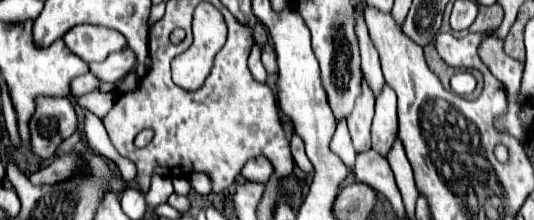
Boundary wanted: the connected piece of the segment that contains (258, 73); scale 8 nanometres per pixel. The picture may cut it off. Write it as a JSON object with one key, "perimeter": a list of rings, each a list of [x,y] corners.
{"perimeter":[[[254,45],[252,53],[250,53],[250,57],[248,57],[248,69],[250,69],[250,73],[252,73],[252,77],[254,77],[256,81],[260,81],[260,83],[266,81],[268,73],[266,73],[262,61],[260,61],[260,47],[258,47],[258,45]]]}

